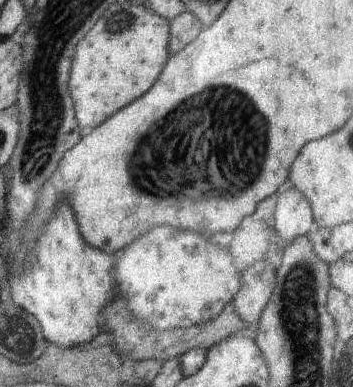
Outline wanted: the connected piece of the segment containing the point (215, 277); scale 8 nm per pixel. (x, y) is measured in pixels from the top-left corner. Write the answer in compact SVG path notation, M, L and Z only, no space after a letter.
M157 227L135 239L123 249L111 273L119 293L127 299L129 309L143 324L149 323L163 331L199 325L217 317L241 289L241 270L233 263L229 251L213 243L209 237L203 237L195 231L181 231L175 227Z

